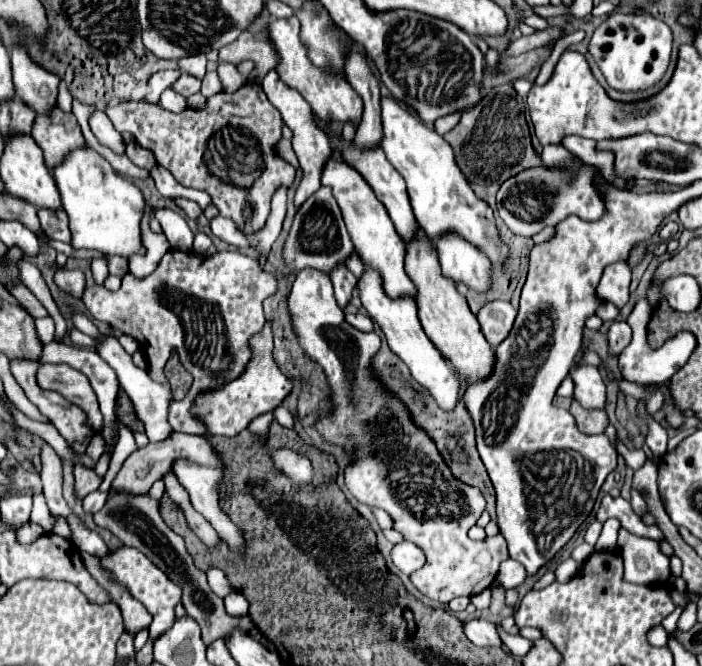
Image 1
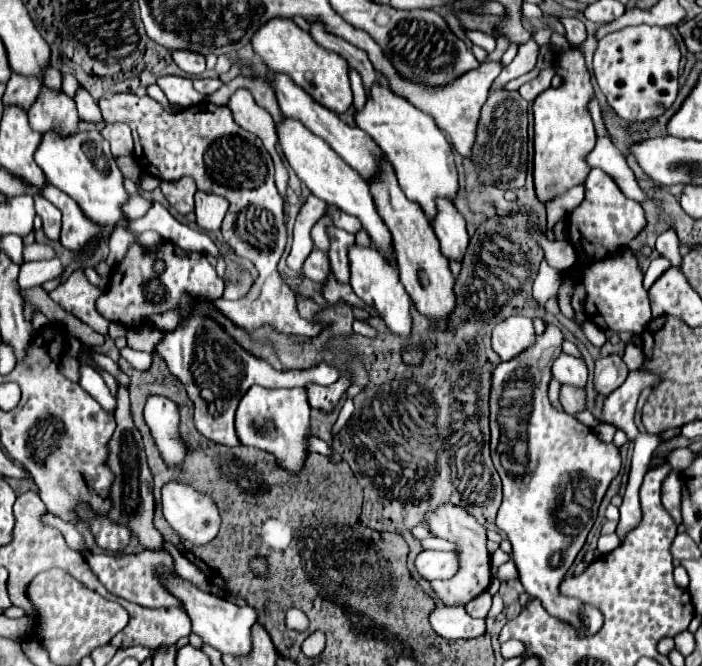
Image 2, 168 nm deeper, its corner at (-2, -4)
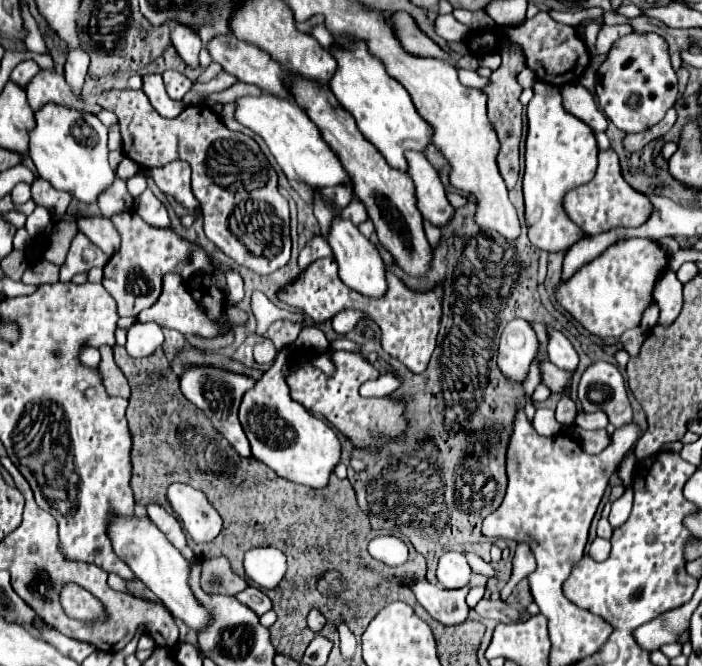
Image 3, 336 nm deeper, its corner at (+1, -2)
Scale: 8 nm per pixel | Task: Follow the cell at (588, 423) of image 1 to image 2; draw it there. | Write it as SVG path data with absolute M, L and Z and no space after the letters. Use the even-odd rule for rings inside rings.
M562 386L562 390L560 390L560 404L562 404L564 412L568 412L570 416L576 416L576 414L586 410L586 392L580 390L580 388Z

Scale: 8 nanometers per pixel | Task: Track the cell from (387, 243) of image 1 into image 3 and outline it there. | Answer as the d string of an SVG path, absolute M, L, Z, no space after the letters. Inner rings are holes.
M263 92L261 96L237 98L235 104L235 120L263 138L263 142L269 146L271 154L275 156L277 164L289 180L299 180L317 188L349 182L349 176L339 164L339 158L323 142L317 126L291 98L279 98Z

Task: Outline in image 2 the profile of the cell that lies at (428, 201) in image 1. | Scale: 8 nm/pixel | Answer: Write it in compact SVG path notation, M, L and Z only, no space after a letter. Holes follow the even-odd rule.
M376 84L368 94L368 102L364 110L356 112L354 118L356 124L364 132L368 132L376 140L376 144L384 150L386 160L390 160L396 172L402 192L408 196L408 200L420 204L420 208L424 210L430 222L434 222L438 214L436 202L440 198L454 204L460 190L454 154L452 154L452 146L448 144L440 128L434 124L432 116L420 112L406 98Z

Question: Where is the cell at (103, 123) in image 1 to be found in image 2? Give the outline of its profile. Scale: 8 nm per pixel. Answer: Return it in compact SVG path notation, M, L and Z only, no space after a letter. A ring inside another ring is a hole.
M84 88L78 90L78 94L76 94L74 100L76 100L76 108L78 108L78 114L80 114L82 120L94 122L94 124L104 124L104 118L100 114L98 102Z

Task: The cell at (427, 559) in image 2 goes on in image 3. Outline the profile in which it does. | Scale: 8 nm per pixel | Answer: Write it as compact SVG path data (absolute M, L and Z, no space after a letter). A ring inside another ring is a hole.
M461 552L443 554L437 566L437 580L449 590L467 586L471 580L471 568L467 564L465 554Z

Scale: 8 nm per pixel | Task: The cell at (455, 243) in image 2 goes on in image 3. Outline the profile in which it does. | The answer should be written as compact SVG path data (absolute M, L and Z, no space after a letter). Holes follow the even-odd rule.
M405 152L407 158L407 174L415 186L417 208L435 226L443 226L453 216L453 206L447 202L445 188L439 180L437 170L429 164L429 160L419 152Z

